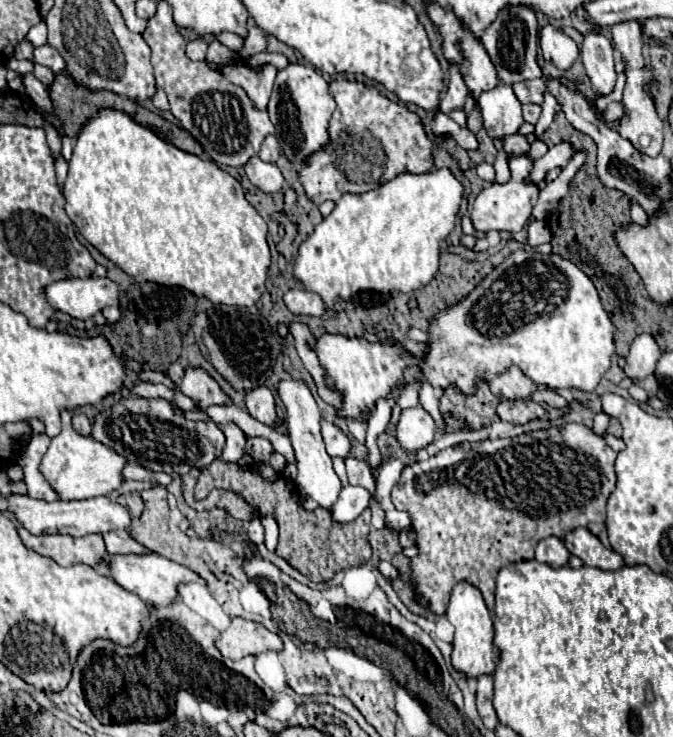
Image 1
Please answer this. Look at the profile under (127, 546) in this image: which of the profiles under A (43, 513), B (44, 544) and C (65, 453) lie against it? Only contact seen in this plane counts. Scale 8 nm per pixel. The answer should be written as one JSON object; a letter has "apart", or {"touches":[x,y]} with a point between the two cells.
{"A":{"touches":[112,530]},"B":{"touches":[104,543]},"C":"apart"}

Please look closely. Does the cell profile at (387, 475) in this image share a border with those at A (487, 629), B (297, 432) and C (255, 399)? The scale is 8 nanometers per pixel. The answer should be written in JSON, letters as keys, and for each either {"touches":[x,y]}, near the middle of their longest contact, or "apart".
{"A":"apart","B":"apart","C":"apart"}

